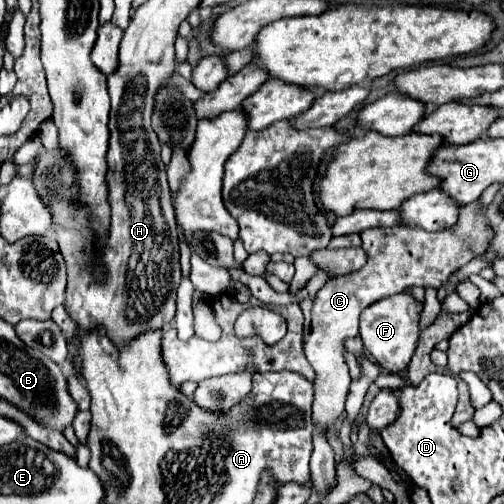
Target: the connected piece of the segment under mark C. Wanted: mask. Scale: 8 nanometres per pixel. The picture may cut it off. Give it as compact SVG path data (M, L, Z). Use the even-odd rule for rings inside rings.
M479 202L461 206L459 222L441 232L427 232L413 226L395 226L371 228L365 230L365 234L360 234L361 246L369 256L365 266L353 274L331 278L317 292L317 300L311 310L311 334L305 340L305 354L313 370L317 372L317 378L313 382L315 424L327 430L345 410L345 396L349 392L351 376L343 358L343 340L359 334L359 314L363 312L363 308L413 286L439 288L449 278L449 274L465 266L469 260L473 260L473 256L483 254L491 238L491 230L485 224L483 212L485 208L479 208Z

